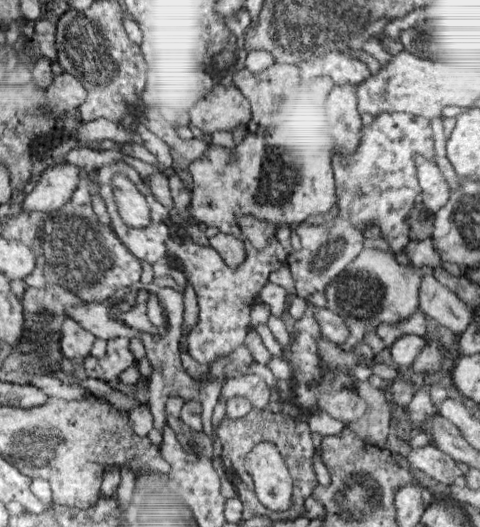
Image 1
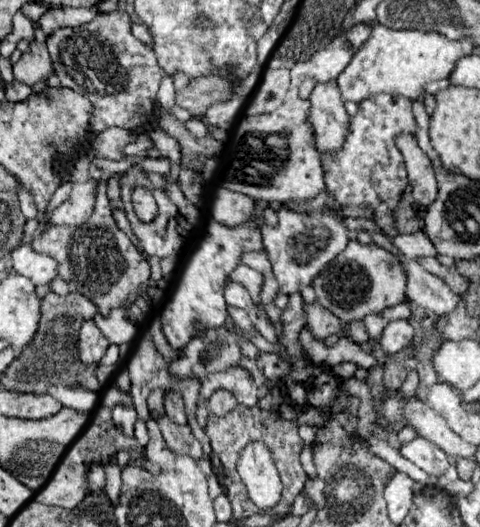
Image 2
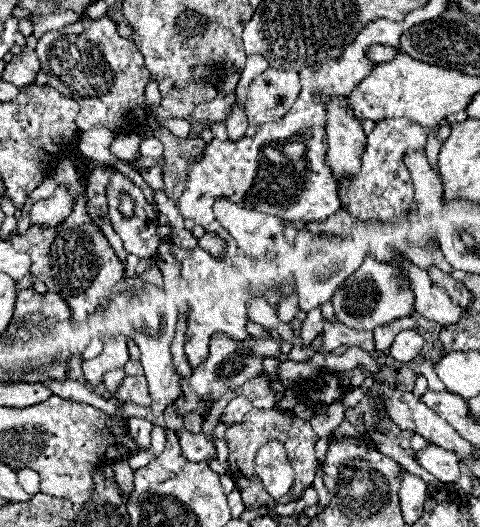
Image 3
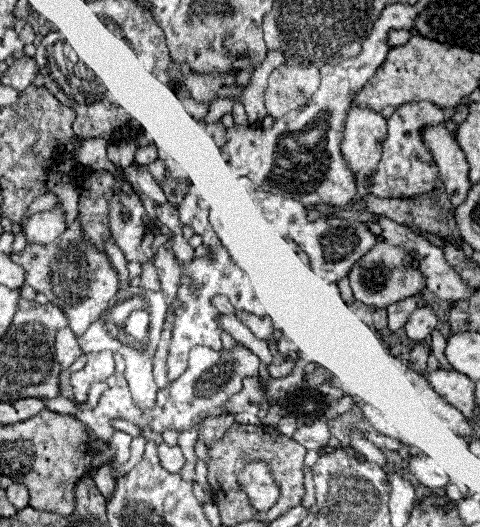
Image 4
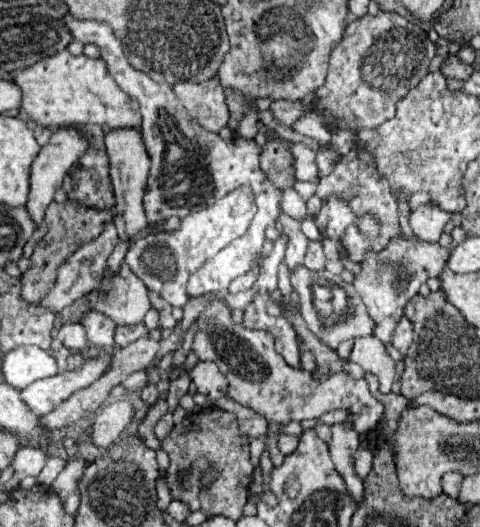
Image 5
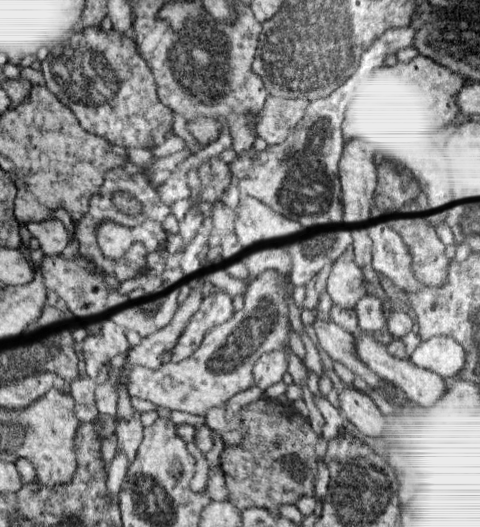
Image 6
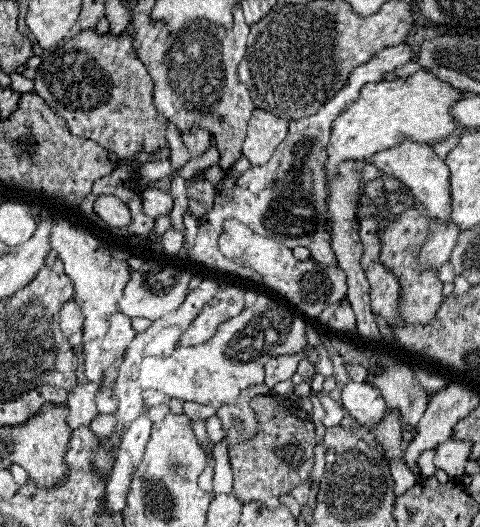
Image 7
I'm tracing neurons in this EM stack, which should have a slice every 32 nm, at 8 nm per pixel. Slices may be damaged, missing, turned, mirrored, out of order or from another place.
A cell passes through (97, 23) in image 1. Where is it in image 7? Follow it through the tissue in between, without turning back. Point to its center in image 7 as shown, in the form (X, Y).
(90, 80)

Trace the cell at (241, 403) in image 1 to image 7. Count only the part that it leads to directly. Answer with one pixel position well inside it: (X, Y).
(239, 424)

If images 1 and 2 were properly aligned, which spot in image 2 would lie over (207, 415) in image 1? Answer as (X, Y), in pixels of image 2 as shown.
(190, 409)

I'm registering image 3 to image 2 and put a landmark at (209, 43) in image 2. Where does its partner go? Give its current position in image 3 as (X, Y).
(196, 40)

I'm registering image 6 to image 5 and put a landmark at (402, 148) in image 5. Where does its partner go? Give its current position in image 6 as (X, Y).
(75, 162)

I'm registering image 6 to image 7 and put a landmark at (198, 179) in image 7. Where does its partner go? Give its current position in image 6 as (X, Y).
(213, 164)

